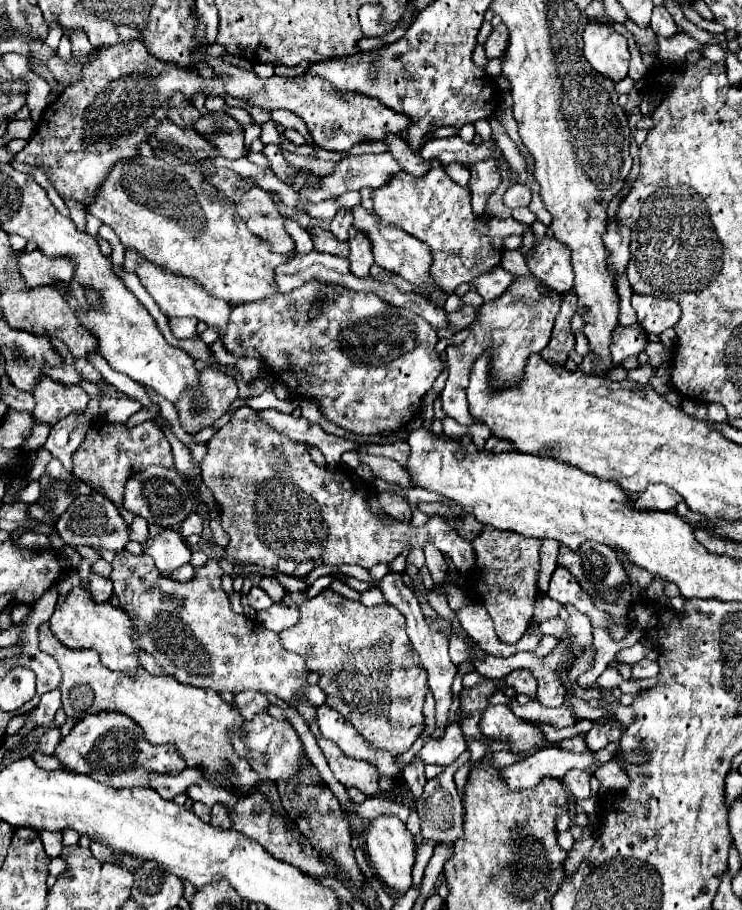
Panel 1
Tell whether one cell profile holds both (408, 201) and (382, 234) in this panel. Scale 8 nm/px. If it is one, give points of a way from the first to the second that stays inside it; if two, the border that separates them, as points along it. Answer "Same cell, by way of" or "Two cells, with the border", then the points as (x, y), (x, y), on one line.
Two cells, with the border (375, 215), (378, 220), (385, 222), (387, 225), (398, 227), (411, 235), (411, 237), (416, 237), (419, 241), (426, 243), (430, 247), (433, 259)

